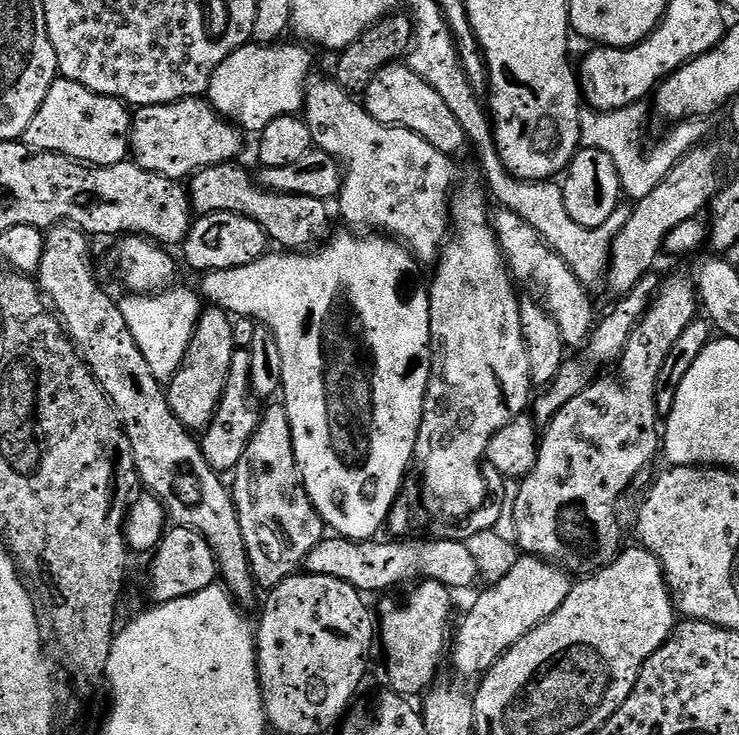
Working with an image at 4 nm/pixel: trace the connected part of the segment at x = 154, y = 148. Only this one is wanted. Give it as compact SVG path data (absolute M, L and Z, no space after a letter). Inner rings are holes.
M193 98L180 100L176 104L155 104L135 109L132 117L130 156L134 163L142 166L142 170L150 170L154 174L162 174L171 180L184 182L203 168L233 163L240 152L240 136L242 137L241 129L221 118L207 99Z

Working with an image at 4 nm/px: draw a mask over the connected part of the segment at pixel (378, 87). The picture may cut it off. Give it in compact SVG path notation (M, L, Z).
M397 62L377 69L374 81L367 87L362 103L375 121L408 129L424 141L430 142L439 152L454 156L463 147L467 147L465 131L451 113L450 106L446 105L442 96L429 83L414 74L412 68L405 63Z

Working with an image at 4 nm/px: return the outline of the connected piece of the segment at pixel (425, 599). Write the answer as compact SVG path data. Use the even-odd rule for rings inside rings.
M424 580L417 583L412 592L412 597L405 602L401 608L392 608L384 617L378 620L378 636L384 639L384 664L388 667L388 684L391 691L399 696L416 698L416 695L427 693L433 687L432 679L440 668L440 655L445 655L450 644L450 630L448 634L448 623L452 620L452 596L453 593L445 584L437 580Z

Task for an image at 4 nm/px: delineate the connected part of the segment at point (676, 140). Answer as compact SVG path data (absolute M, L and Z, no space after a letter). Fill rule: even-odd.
M645 103L632 104L622 110L599 112L596 109L583 109L580 114L580 143L585 148L602 150L610 155L621 184L621 191L631 201L646 198L656 186L665 180L674 166L691 150L697 148L707 139L708 122L702 118L689 118L679 121L664 138L657 144L650 156L646 156L644 136L650 110Z

